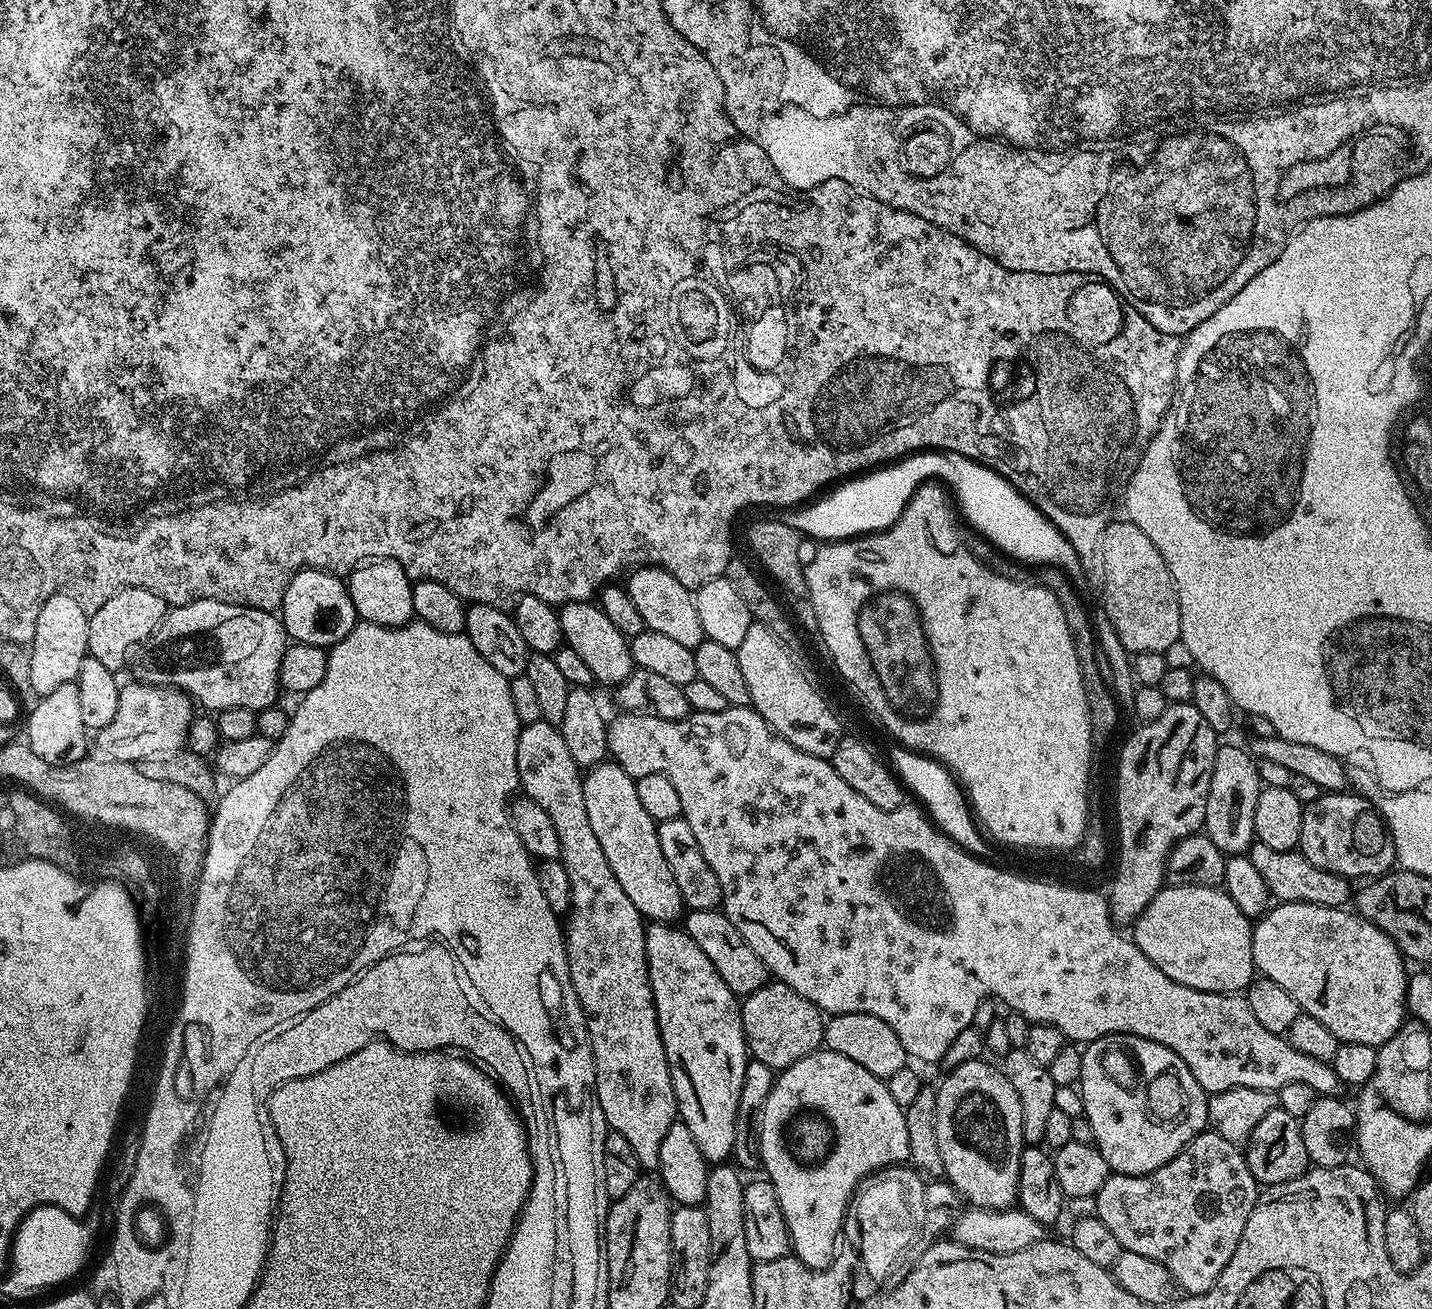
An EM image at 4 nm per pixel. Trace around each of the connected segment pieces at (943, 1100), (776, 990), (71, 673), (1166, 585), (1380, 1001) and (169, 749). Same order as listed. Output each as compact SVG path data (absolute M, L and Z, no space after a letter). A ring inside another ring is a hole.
M981 1058L974 1062L962 1062L962 1066L951 1069L941 1084L936 1088L936 1129L938 1130L938 1151L942 1153L942 1166L944 1176L949 1184L959 1193L969 1205L977 1208L1010 1208L1016 1204L1018 1194L1018 1174L1020 1173L1020 1159L1022 1150L1026 1147L1022 1134L1022 1102L1018 1102L1018 1094L1014 1094L1014 1086L1005 1078L1003 1071L992 1064L987 1064L987 1059Z
M769 981L745 997L740 1017L751 1057L765 1062L772 1071L784 1071L823 1045L826 1020L820 1008L780 981Z
M67 591L55 592L42 606L38 614L38 622L34 626L34 638L30 642L30 686L37 697L50 694L50 690L58 690L58 686L73 683L88 656L88 618L90 613L81 606L79 600Z
M1127 518L1113 519L1106 526L1102 537L1102 563L1104 566L1104 606L1102 612L1110 620L1110 626L1114 634L1121 639L1122 646L1131 654L1142 650L1154 650L1167 653L1168 648L1177 647L1180 638L1180 607L1178 606L1178 594L1172 581L1170 570L1158 554L1158 546L1138 530L1132 521Z
M1277 903L1255 921L1252 953L1257 973L1265 980L1278 982L1298 1002L1303 1015L1318 1018L1342 1044L1366 1042L1379 1046L1405 1027L1406 986L1410 975L1409 969L1404 969L1405 957L1381 928L1366 922L1355 911L1317 904Z
M125 683L118 694L118 710L110 726L99 729L94 748L101 757L134 764L138 759L154 759L181 751L187 745L194 717L194 701L182 689L163 684Z

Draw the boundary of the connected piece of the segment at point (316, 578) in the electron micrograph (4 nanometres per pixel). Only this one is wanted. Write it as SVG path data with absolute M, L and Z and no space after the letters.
M302 568L292 575L278 612L282 617L285 633L295 643L318 646L325 650L342 642L342 638L346 638L346 634L350 634L350 630L358 622L347 583L337 573L323 572L317 568Z

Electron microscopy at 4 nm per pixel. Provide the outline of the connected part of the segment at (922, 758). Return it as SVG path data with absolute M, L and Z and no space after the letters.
M896 746L893 749L890 756L894 759L892 764L897 777L911 793L913 791L920 798L921 805L926 804L925 811L933 824L964 851L972 855L987 855L988 844L980 834L981 829L975 820L967 795L956 777L944 765L923 753L913 752L903 746Z

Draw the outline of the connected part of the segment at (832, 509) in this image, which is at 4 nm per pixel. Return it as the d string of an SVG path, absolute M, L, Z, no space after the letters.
M924 450L919 454L909 455L906 463L908 465L901 472L896 466L888 466L881 471L885 471L881 476L879 471L872 470L867 474L845 479L839 486L824 494L829 496L821 495L795 510L785 511L788 513L783 513L783 522L816 542L835 542L878 532L890 527L893 521L891 515L880 516L880 504L893 510L899 510L908 504L909 493L900 492L900 484L908 488L907 490L915 490L935 478L951 489L955 503L956 500L960 503L965 518L994 547L1001 548L1006 555L1013 556L1016 560L1025 560L1028 564L1061 568L1073 585L1080 586L1080 583L1085 583L1084 567L1074 546L1070 546L1068 539L1036 509L1031 500L1024 497L1008 480L1000 477L993 468L969 460L967 456L941 454L936 450Z

